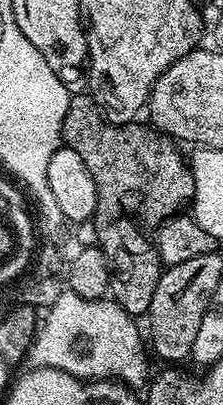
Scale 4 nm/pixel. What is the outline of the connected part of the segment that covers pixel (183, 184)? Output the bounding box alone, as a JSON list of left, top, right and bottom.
[62,93,195,316]

